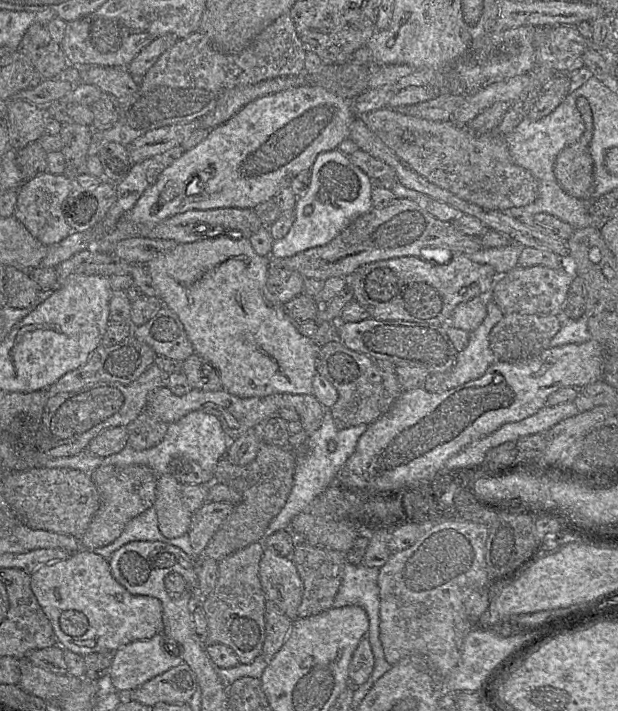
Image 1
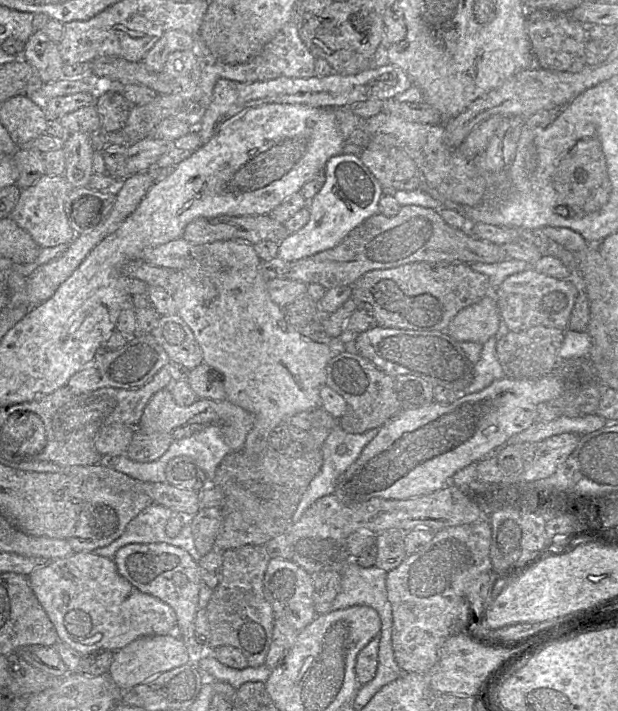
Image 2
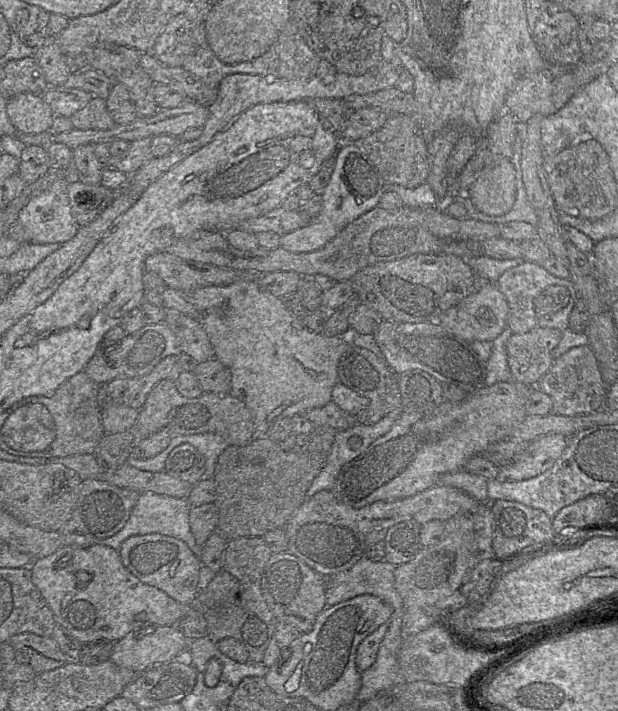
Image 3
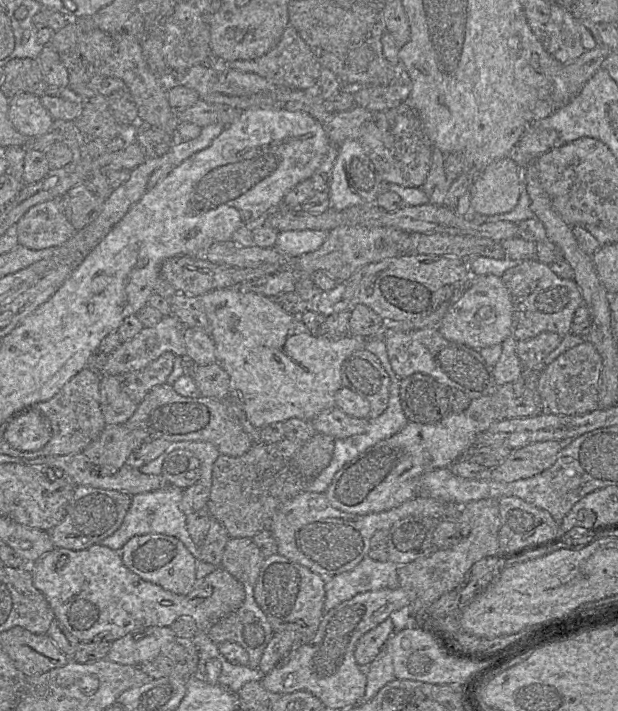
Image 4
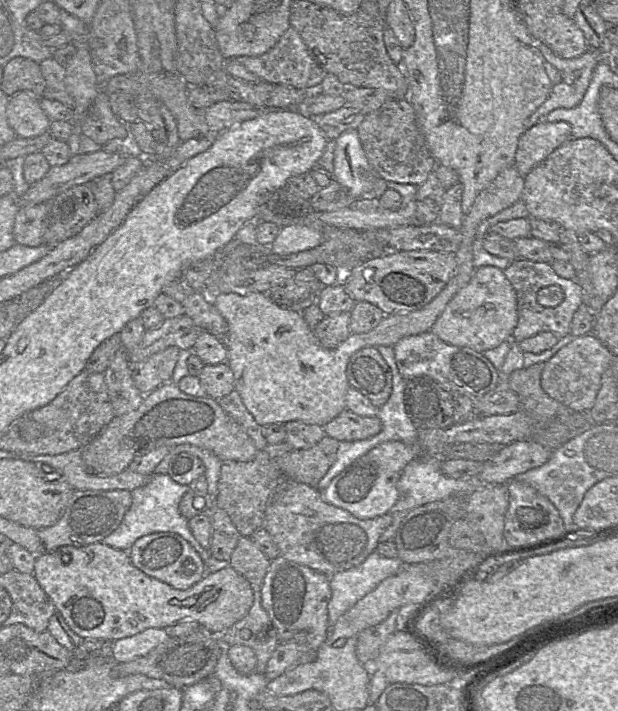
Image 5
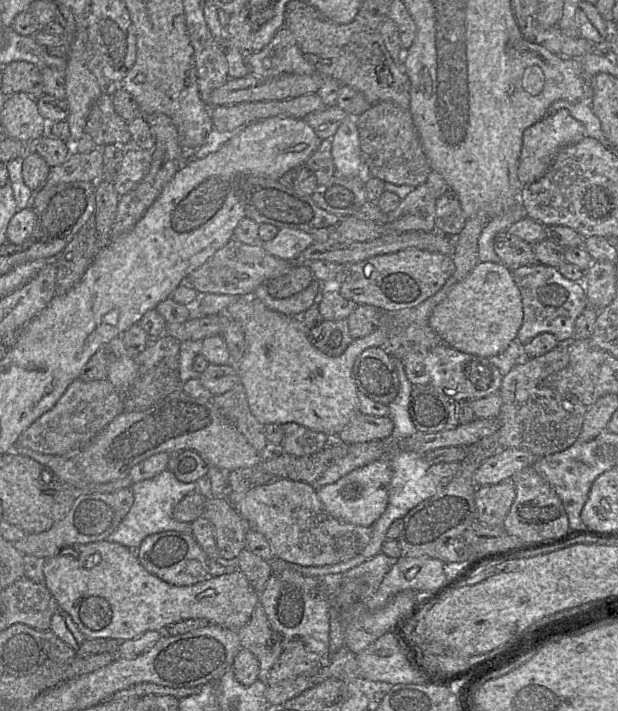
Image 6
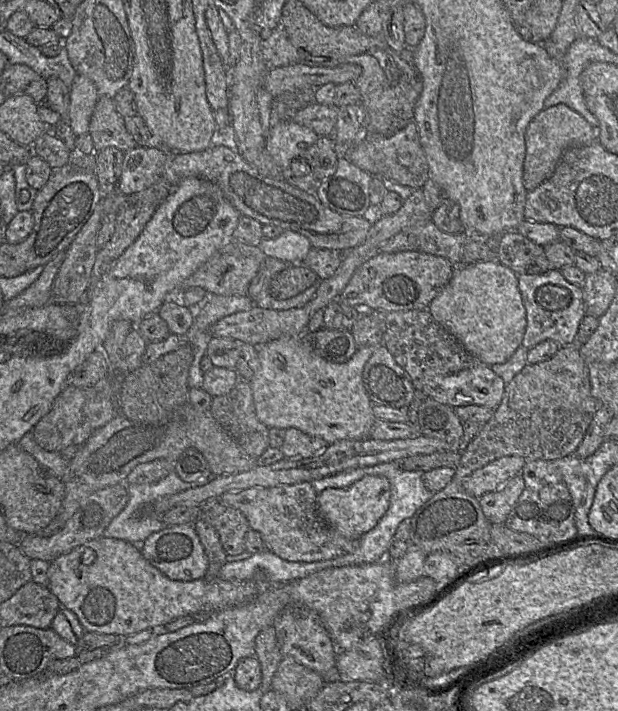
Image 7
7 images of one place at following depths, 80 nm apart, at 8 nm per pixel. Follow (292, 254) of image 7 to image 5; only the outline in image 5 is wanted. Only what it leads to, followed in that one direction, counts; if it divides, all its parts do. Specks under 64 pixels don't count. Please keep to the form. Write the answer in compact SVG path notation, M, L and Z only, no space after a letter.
M305 225L286 226L280 228L269 249L280 256L295 254L318 247L323 242L324 236L322 230Z

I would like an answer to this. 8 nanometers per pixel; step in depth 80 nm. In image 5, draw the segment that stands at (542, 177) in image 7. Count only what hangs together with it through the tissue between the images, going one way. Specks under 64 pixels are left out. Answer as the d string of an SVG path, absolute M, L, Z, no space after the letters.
M539 121L529 128L519 139L515 168L526 177L538 164L554 150L571 139L571 125L565 121L549 123Z

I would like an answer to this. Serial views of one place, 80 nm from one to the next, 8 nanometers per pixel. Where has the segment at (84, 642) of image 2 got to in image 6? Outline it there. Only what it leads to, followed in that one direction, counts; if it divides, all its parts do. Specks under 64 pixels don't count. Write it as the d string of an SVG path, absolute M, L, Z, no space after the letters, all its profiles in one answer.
M106 539L97 542L91 542L88 544L81 545L72 545L69 547L63 548L59 554L47 558L44 561L43 566L44 573L44 584L54 596L59 610L67 612L74 623L76 624L79 631L85 636L85 638L95 639L95 638L104 638L104 639L116 639L118 641L125 641L136 638L137 636L142 635L143 633L151 630L164 631L168 626L187 619L198 619L204 618L209 621L210 624L221 626L230 630L238 630L243 625L245 625L250 616L255 609L256 605L259 602L259 595L255 591L252 584L248 581L246 576L240 571L234 571L232 573L223 574L220 576L209 576L207 579L202 580L198 583L188 586L175 586L171 585L157 576L149 573L139 562L135 550L129 549L119 543L109 542Z

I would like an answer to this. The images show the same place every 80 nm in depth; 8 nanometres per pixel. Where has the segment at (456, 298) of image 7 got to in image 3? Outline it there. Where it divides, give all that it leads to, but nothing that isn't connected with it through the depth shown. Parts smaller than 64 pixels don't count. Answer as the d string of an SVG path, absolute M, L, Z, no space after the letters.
M488 282L471 292L457 306L441 315L440 325L468 343L493 341L507 327L508 303L496 283Z

